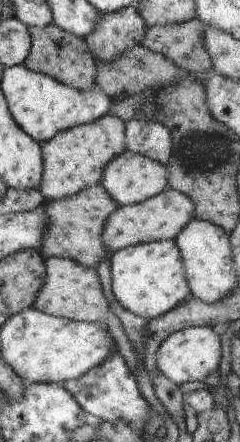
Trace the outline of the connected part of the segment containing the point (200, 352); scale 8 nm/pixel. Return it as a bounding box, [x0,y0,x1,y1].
[155,326,221,387]

